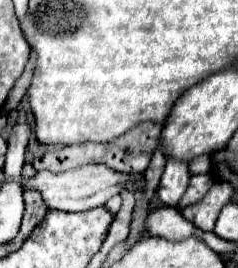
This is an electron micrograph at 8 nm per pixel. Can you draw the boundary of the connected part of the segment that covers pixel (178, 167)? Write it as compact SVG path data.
M169 157L167 165L165 165L165 173L159 183L159 199L165 205L177 207L189 185L189 179L191 179L191 175L187 171L187 163Z

